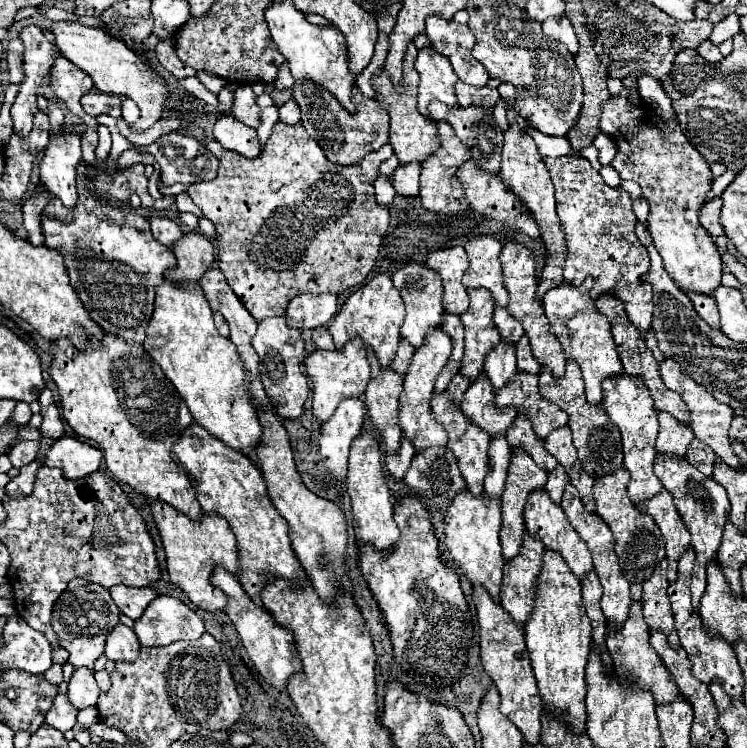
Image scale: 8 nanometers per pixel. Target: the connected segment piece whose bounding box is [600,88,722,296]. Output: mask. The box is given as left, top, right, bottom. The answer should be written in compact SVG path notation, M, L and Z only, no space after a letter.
M628 88L620 96L612 96L602 106L600 128L612 136L618 144L618 154L612 166L620 178L634 180L642 188L642 196L650 204L648 232L654 238L654 246L664 260L664 270L684 292L698 292L712 296L720 286L722 260L716 250L714 238L706 234L698 222L698 210L704 204L710 190L712 172L698 150L686 140L678 122L660 118L652 106L632 106L628 100Z

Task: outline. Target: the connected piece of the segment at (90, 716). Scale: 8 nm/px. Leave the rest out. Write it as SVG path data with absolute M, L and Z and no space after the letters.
M90 706L90 708L84 708L84 710L78 712L78 724L80 726L88 728L94 722L98 722L98 710L96 710L96 706Z

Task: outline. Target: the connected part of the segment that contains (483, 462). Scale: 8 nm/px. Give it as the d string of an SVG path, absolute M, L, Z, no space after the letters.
M434 394L430 404L432 404L432 416L448 432L448 448L452 450L454 458L458 460L458 468L460 468L462 478L466 480L466 484L472 490L472 494L482 494L484 492L484 476L488 472L490 436L484 430L480 430L478 426L474 426L468 418L464 418L462 410L460 408L454 408L454 404L446 398L446 394Z

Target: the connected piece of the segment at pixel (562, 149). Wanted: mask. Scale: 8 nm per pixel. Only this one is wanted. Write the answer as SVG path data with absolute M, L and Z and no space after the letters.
M536 130L536 136L532 136L534 142L538 144L538 150L542 156L566 156L566 154L576 154L566 138L550 138L550 136L542 136Z

